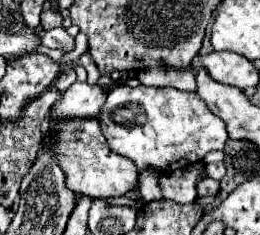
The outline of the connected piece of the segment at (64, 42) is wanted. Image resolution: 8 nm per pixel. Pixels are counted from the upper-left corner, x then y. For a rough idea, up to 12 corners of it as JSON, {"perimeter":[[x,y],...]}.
{"perimeter":[[53,28],[40,36],[50,49],[69,52],[71,36],[65,28]]}

